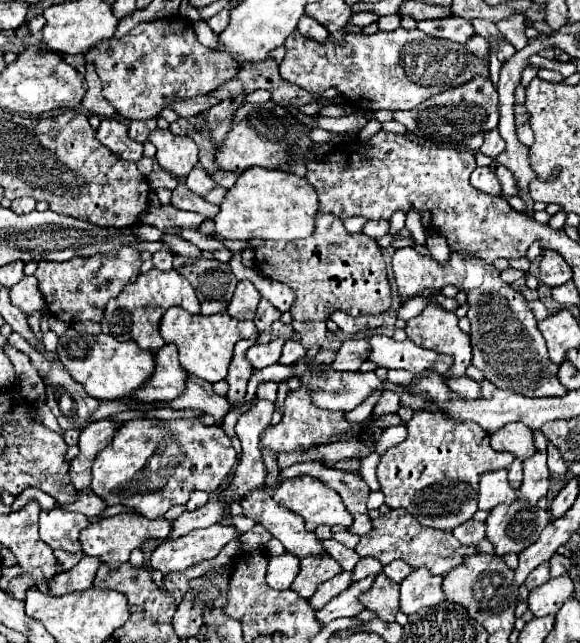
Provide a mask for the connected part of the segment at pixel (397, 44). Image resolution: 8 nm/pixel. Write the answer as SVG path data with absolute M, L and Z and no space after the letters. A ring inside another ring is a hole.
M396 29L390 33L330 33L328 43L316 43L294 31L286 45L286 57L280 63L280 75L314 93L334 87L348 105L362 111L414 109L418 103L450 87L458 87L474 75L488 77L488 67L472 55L462 43L436 39L420 29Z

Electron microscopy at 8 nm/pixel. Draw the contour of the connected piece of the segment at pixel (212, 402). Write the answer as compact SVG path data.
M188 375L188 383L184 389L184 395L180 395L174 401L157 401L152 402L158 409L202 409L208 415L216 417L218 421L224 419L224 415L230 411L230 405L226 401L226 397L220 397L214 393L212 383L196 377L196 375Z

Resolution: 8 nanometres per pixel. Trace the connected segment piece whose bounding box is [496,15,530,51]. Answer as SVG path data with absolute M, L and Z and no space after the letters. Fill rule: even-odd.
M514 15L512 19L504 19L504 21L496 23L496 25L498 25L498 29L506 35L506 39L516 47L516 51L524 49L524 47L530 43L530 39L528 39L526 33L524 33L524 29L526 29L526 25L524 25L524 15Z

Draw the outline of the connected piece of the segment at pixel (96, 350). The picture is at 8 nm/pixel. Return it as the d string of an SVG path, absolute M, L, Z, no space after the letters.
M72 327L64 335L58 337L56 355L64 363L64 367L72 375L72 379L78 381L80 385L84 385L88 395L92 395L94 399L100 399L100 401L118 399L118 397L128 395L130 391L142 387L142 383L146 383L146 379L150 379L154 373L152 351L140 349L134 341L120 343L110 335L104 335L104 333L88 335L88 333L80 333Z

